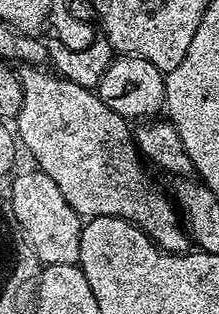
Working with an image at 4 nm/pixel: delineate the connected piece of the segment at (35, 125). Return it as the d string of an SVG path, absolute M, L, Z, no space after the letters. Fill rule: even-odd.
M31 66L26 71L21 76L23 101L17 117L17 136L22 147L24 144L31 151L32 158L39 163L36 164L38 171L49 174L49 178L57 182L61 194L65 194L65 202L69 202L69 206L73 206L73 210L81 218L108 216L137 225L164 252L182 254L188 251L189 237L186 227L181 223L180 213L143 169L145 164L136 147L129 121L121 114L109 110L107 103L90 88L82 88L51 70L43 72L47 70Z

